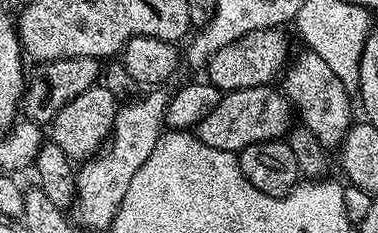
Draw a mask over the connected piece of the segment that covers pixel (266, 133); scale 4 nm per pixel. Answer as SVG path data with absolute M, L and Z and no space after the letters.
M265 86L223 93L218 106L214 106L214 110L210 110L210 114L206 114L206 118L196 125L194 134L214 150L238 154L254 142L287 137L293 124L294 109L283 91L276 86Z

